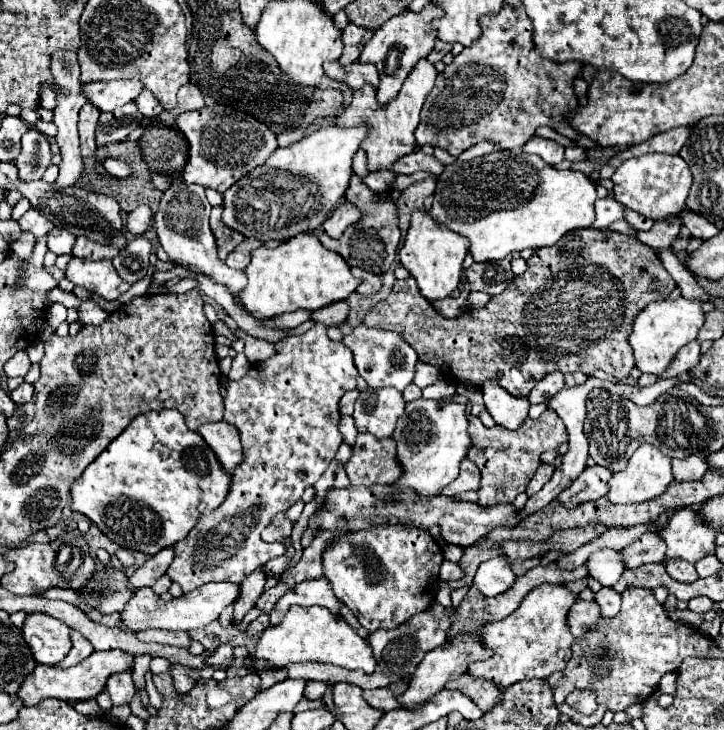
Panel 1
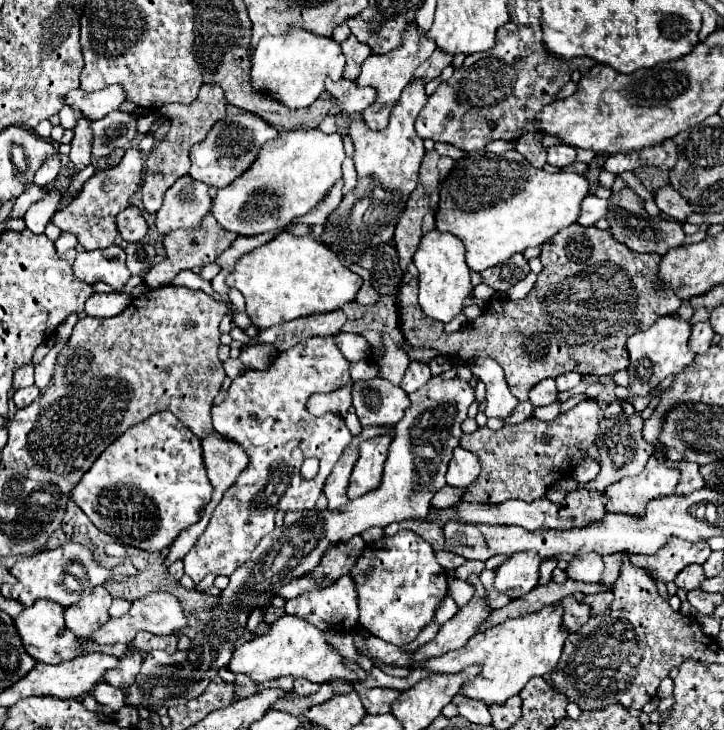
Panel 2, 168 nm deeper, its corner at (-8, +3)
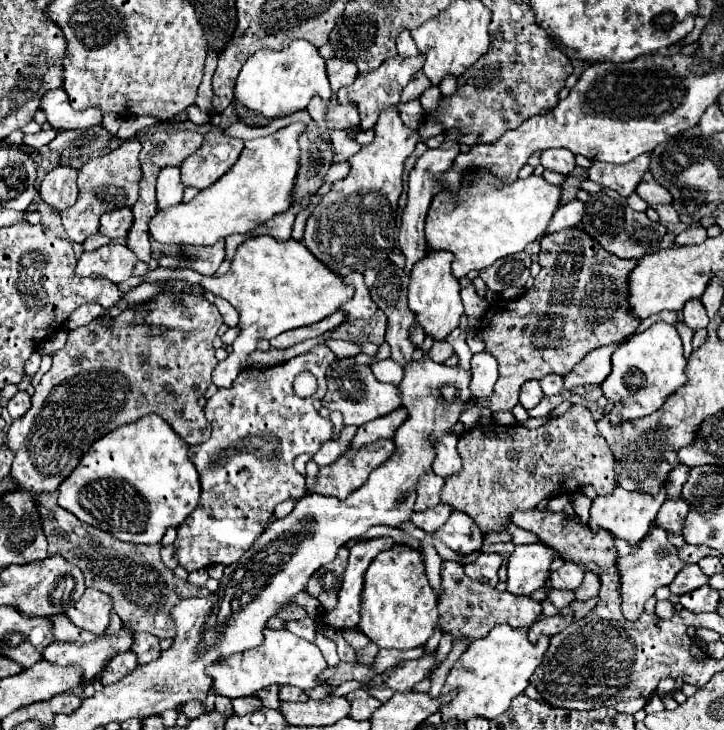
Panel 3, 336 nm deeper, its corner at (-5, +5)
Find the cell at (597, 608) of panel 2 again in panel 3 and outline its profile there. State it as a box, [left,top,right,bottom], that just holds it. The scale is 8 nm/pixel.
[569,598,597,620]

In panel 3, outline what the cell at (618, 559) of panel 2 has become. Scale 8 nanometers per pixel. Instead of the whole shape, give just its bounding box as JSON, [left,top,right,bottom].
[575,572,599,600]

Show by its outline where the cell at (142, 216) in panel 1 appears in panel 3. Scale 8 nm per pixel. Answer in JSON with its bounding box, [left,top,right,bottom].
[99,208,131,240]

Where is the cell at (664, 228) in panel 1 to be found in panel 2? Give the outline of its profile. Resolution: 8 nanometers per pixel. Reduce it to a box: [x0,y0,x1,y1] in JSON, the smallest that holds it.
[608,188,686,256]

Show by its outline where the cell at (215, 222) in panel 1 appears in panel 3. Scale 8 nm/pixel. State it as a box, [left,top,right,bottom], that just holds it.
[181,240,225,276]

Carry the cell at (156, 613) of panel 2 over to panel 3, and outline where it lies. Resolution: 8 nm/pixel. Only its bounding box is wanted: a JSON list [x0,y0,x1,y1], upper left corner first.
[43,628,133,684]

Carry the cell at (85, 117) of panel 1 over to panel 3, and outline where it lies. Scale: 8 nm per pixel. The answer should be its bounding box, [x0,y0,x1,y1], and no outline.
[39,166,77,212]

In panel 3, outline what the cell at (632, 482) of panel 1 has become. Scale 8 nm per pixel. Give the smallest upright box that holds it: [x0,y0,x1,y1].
[589,488,665,544]

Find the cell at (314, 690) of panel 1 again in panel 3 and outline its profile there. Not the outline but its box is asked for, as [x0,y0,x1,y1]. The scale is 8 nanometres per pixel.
[279,686,308,701]

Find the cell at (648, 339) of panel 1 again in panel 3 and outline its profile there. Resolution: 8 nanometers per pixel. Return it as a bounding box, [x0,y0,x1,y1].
[601,322,687,420]

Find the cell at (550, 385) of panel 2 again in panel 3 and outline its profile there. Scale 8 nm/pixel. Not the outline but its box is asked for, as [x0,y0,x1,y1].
[519,380,543,410]

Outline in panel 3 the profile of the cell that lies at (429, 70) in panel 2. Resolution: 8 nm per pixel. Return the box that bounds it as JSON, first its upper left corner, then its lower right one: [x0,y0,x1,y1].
[401,72,431,102]

